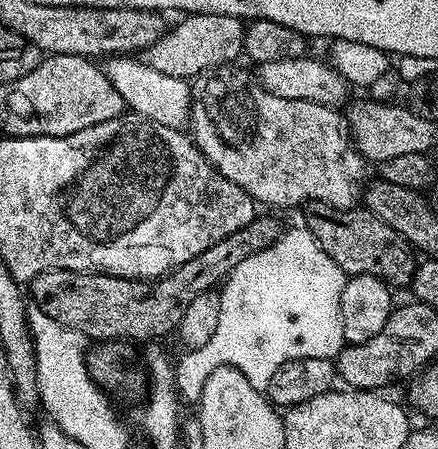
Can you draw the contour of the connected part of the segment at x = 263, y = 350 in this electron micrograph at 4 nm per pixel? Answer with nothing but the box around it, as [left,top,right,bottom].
[175,228,346,402]

